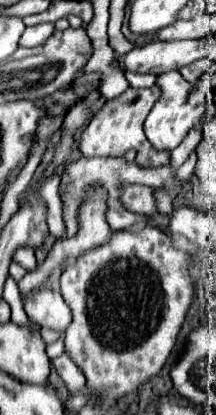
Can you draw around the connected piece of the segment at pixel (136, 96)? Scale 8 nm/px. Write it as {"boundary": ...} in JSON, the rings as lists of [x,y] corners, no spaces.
{"boundary":[[[128,87],[120,97],[106,101],[106,105],[90,119],[88,127],[80,135],[80,151],[84,157],[124,157],[128,149],[136,149],[136,165],[140,167],[162,167],[170,165],[170,153],[168,151],[156,151],[152,149],[150,141],[144,135],[144,121],[152,109],[152,105],[160,99],[160,89],[148,87],[148,89],[134,89]]]}

